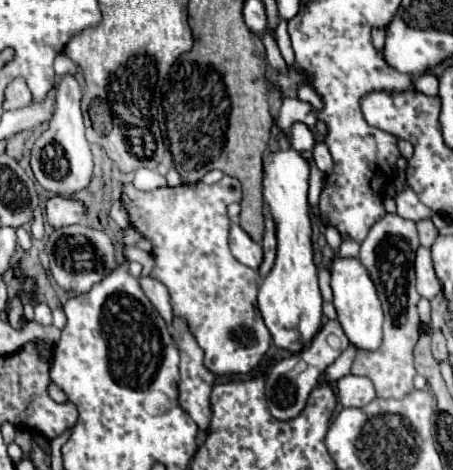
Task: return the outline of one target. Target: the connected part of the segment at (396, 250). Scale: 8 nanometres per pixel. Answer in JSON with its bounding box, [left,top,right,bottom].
[352,214,420,398]

